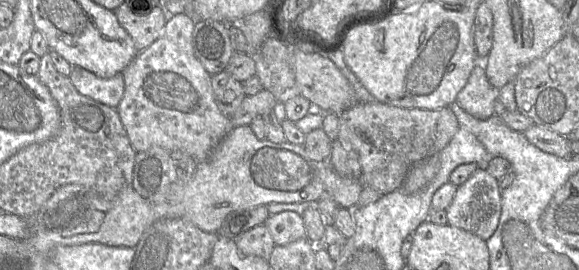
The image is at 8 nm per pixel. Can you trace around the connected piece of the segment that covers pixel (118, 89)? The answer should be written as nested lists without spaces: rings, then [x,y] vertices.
[[[73,67],[69,78],[80,94],[115,109],[124,94],[125,82],[122,73],[103,79],[82,67]]]

